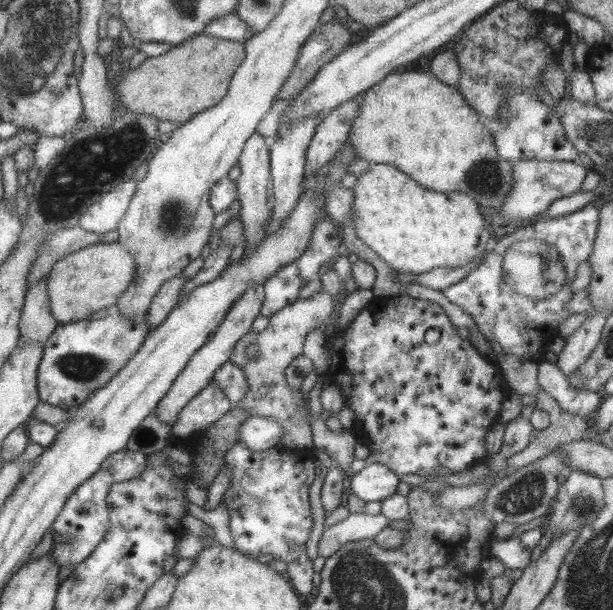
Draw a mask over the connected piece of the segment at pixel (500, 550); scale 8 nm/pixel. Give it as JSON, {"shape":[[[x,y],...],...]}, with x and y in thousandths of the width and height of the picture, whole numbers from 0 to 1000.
{"shape":[[[838,879],[806,885],[794,900],[794,910],[808,911],[829,936],[858,931],[865,923],[863,905]]]}

